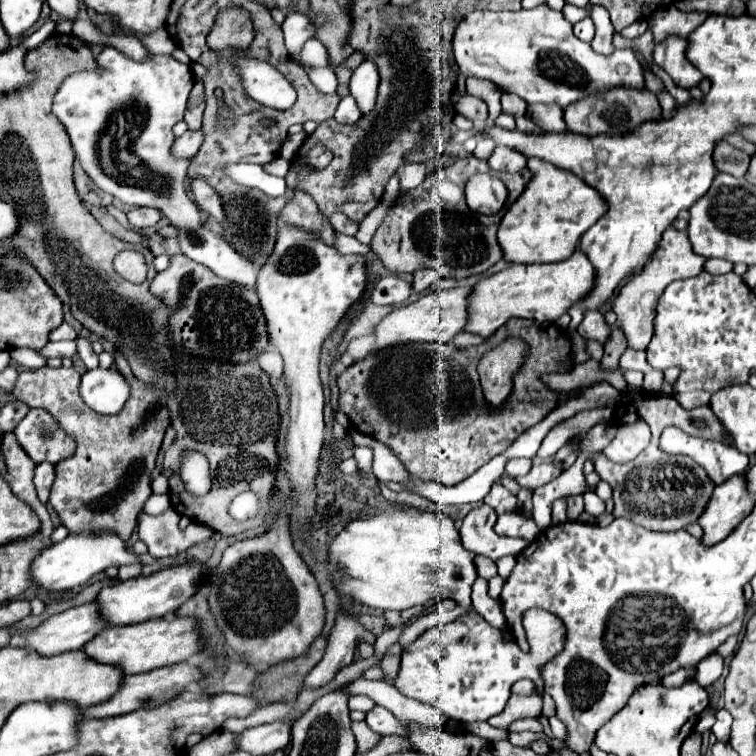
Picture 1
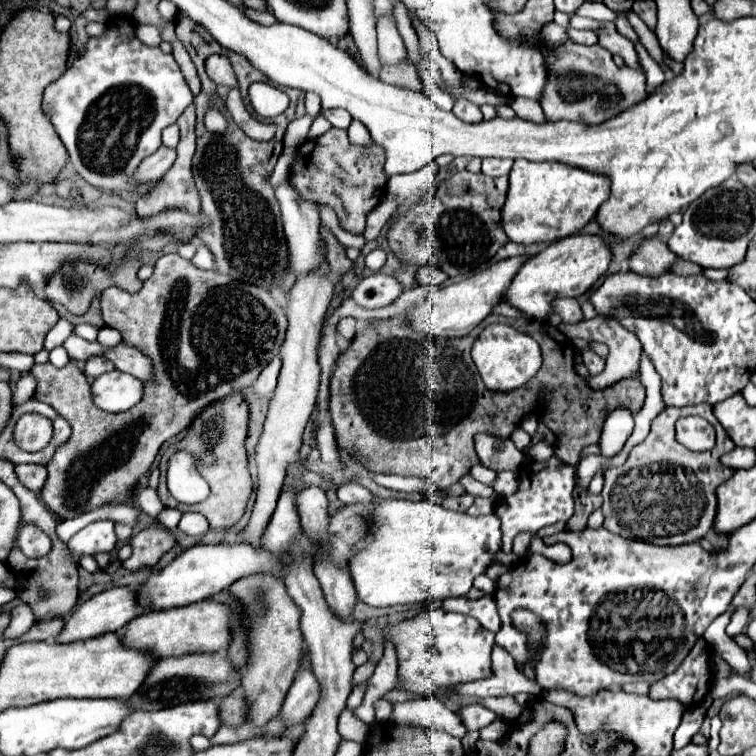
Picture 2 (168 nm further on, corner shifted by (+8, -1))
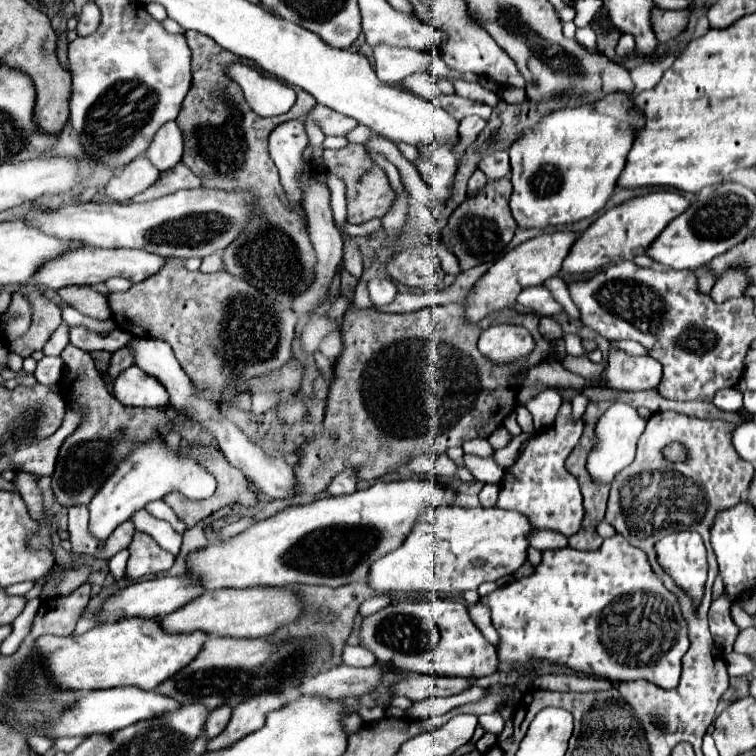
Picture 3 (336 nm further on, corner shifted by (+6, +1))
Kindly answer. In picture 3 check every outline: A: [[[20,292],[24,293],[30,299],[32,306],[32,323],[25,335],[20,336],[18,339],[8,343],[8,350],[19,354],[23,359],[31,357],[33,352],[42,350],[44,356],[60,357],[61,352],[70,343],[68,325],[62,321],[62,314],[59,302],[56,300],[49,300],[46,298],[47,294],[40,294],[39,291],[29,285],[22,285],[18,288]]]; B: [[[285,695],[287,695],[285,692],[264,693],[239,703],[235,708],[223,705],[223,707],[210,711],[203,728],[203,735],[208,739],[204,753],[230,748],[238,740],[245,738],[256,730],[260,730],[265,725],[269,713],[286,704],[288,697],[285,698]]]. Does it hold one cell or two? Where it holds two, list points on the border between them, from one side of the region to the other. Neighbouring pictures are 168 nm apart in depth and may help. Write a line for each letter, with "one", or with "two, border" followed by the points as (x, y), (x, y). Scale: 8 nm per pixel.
A: two, border (62, 321), (42, 346), (42, 349)
B: two, border (233, 708), (225, 727), (218, 734), (208, 739)

